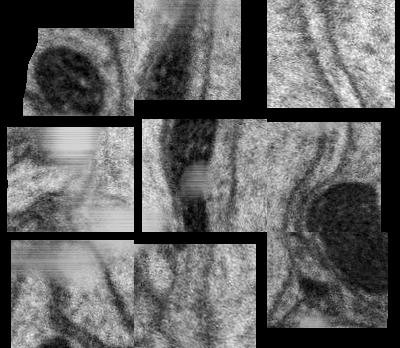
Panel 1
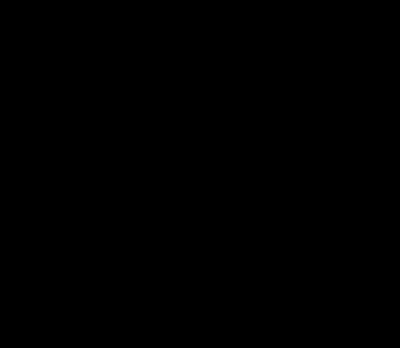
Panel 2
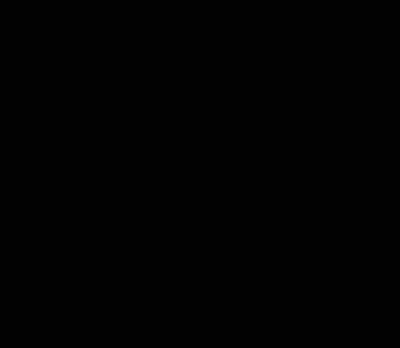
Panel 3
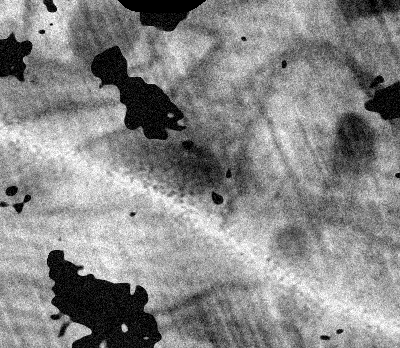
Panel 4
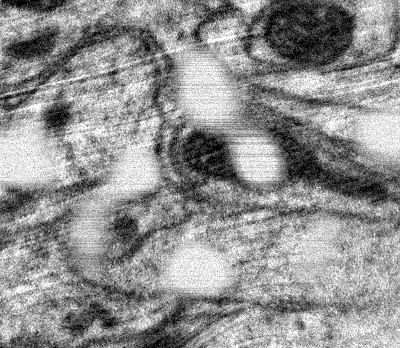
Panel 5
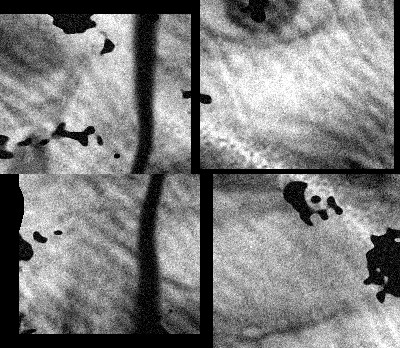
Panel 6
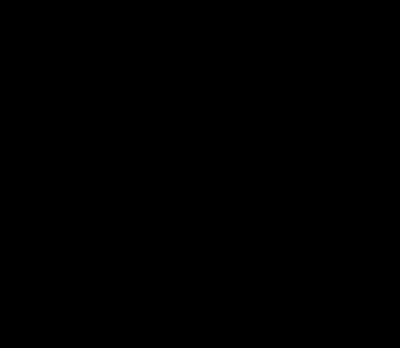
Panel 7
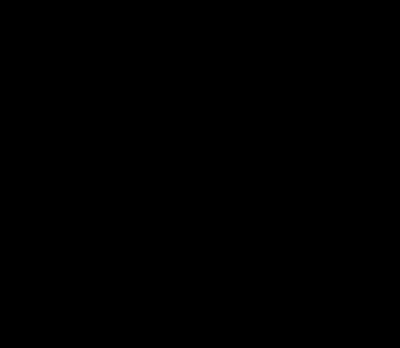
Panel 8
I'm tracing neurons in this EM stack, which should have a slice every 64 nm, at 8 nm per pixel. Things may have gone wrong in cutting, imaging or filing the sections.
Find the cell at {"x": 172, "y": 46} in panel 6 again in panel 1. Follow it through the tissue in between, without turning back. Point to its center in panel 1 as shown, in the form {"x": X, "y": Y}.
{"x": 14, "y": 190}

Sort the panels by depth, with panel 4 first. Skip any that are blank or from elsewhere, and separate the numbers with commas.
4, 5, 6, 1

